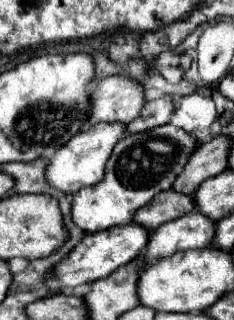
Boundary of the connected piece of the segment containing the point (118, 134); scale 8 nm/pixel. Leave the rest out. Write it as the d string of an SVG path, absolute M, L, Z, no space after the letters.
M102 122L96 124L96 128L92 126L90 130L80 132L64 148L54 152L52 164L46 168L46 180L52 186L56 186L56 190L62 190L66 194L74 194L84 186L98 184L104 178L104 168L114 146L124 138L124 134L126 134L126 124L122 122L112 122L112 124Z

